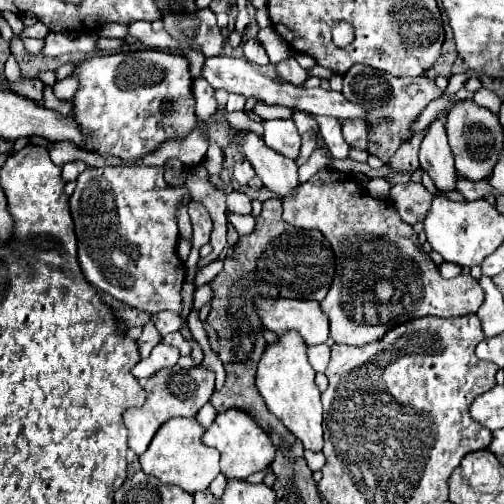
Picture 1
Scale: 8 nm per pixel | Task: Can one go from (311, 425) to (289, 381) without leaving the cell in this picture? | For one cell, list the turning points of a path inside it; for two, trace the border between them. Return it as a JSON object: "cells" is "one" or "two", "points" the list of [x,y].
{"cells":"one","points":[[312,422]]}

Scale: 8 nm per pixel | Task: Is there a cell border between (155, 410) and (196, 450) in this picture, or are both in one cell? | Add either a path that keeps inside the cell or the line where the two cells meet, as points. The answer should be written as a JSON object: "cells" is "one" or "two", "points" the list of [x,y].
{"cells":"two","points":[[150,444],[154,435],[160,430],[161,426],[164,426],[164,423],[168,422],[168,419],[173,419],[174,417],[195,417]]}

